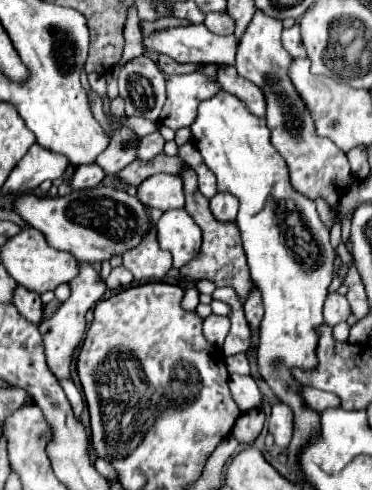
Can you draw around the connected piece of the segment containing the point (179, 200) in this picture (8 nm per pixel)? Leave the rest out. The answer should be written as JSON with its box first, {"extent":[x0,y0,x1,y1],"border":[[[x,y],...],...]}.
{"extent":[137,174,185,210],"border":[[[157,174],[147,178],[139,188],[137,188],[137,198],[159,210],[169,210],[169,208],[183,208],[185,206],[185,196],[183,196],[183,180],[179,174]]]}

